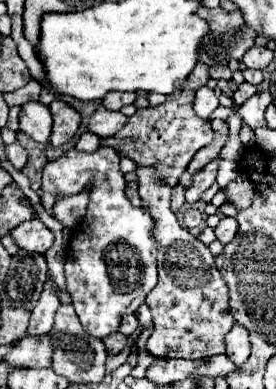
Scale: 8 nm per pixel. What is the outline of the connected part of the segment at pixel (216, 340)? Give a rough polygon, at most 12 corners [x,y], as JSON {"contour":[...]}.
{"contour":[[136,168],[156,226],[158,284],[146,352],[224,354],[234,326],[214,256],[170,210],[170,186]]}

